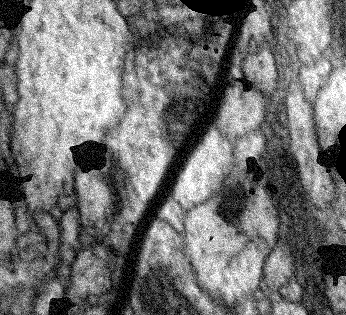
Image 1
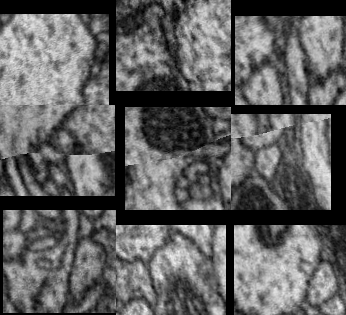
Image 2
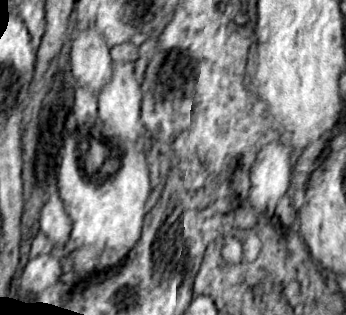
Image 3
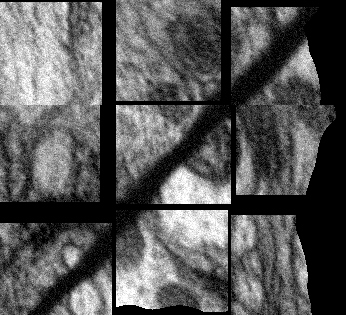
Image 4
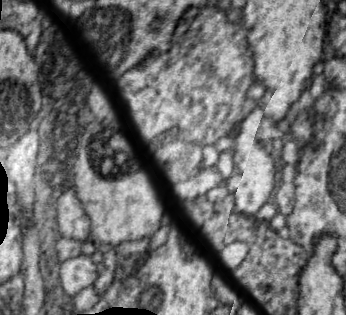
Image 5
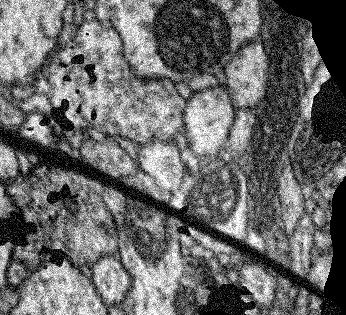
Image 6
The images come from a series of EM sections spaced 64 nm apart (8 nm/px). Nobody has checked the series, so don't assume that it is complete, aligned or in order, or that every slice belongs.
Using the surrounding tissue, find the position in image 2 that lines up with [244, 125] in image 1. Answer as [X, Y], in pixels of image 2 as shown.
[263, 142]

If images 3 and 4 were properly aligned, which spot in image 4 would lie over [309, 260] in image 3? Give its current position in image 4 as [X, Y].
[13, 266]

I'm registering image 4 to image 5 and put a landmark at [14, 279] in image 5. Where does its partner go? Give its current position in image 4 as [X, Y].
[303, 296]

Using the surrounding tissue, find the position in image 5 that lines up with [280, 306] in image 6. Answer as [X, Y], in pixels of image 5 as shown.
[54, 286]

